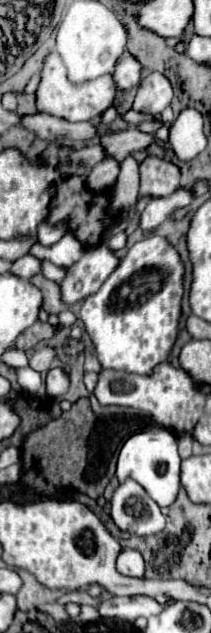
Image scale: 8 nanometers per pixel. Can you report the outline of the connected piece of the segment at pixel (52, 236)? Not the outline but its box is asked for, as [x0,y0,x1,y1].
[37,222,68,246]

